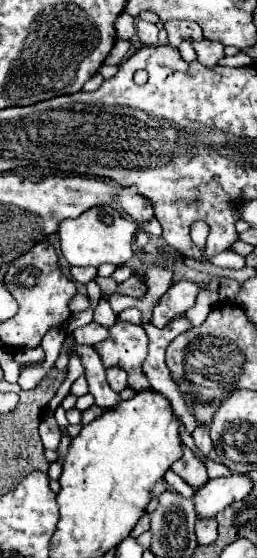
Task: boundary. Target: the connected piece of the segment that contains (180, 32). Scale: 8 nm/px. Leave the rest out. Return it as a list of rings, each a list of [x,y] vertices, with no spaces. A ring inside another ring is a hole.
[[[168,22],[168,24],[164,24],[164,28],[166,28],[168,40],[174,48],[178,48],[184,40],[190,40],[190,42],[204,40],[202,30],[200,30],[200,26],[196,26],[196,22]]]

